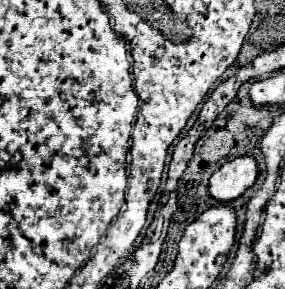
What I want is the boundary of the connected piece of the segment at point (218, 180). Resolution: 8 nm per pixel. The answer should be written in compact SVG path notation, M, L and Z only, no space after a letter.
M249 156L235 158L233 162L223 164L209 178L209 194L217 202L233 202L247 188L253 186L257 178L257 164Z

